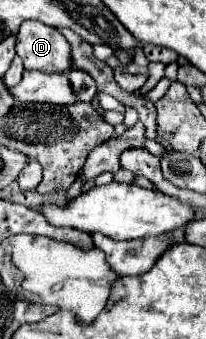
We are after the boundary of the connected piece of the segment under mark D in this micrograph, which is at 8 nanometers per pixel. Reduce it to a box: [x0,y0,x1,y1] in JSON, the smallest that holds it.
[16,23,74,73]

